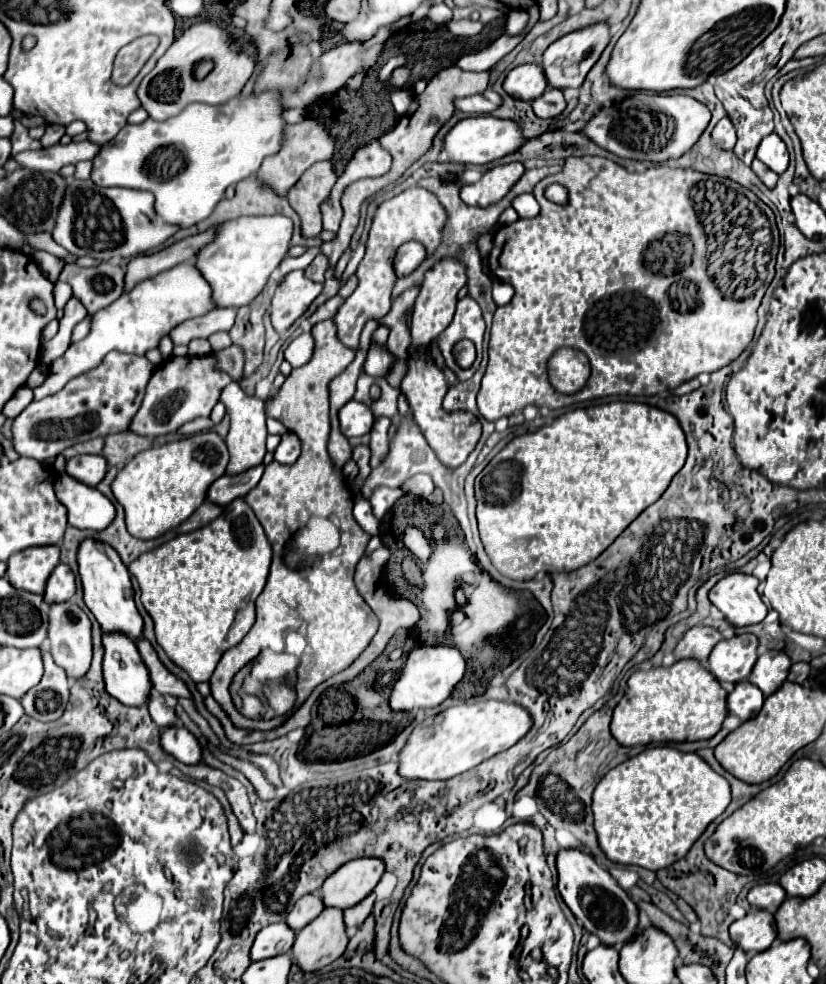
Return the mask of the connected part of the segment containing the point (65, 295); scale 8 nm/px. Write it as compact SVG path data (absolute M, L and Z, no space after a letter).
M56 282L54 284L54 300L56 300L58 312L62 312L62 308L68 302L70 296L72 296L72 288L68 284L64 284L64 282Z

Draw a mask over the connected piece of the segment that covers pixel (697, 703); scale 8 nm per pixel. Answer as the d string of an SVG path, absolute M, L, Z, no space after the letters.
M678 660L664 668L638 670L628 678L624 698L614 708L610 732L622 746L658 742L694 742L712 738L728 716L726 690L696 660Z

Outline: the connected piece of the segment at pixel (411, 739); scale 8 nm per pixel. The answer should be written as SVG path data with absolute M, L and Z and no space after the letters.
M486 700L472 706L452 706L436 714L434 722L424 722L412 730L400 750L398 774L410 780L448 780L478 766L486 758L508 750L530 730L530 726L530 714L512 702Z

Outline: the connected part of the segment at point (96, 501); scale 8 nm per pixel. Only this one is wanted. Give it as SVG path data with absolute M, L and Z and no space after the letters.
M60 474L56 496L68 508L68 522L80 530L106 530L116 518L114 504L96 488L82 486L74 478Z

